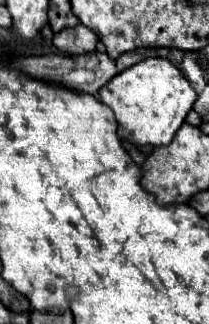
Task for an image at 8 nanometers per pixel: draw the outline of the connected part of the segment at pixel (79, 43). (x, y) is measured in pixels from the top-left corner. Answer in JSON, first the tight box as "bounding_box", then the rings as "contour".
{"bounding_box":[53,24,97,54],"contour":[[[77,24],[73,28],[65,28],[53,36],[53,46],[63,54],[87,54],[93,52],[97,46],[97,36],[89,32],[89,28]]]}

